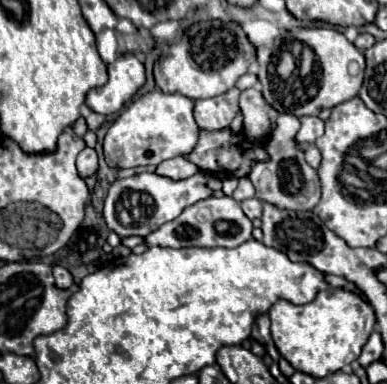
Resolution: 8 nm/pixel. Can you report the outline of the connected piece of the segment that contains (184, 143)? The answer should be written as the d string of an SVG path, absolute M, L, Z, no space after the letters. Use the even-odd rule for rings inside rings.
M151 90L141 98L133 100L107 130L103 152L109 166L115 168L137 168L157 166L159 162L187 154L195 148L197 126L193 120L193 100L181 94L165 94Z

